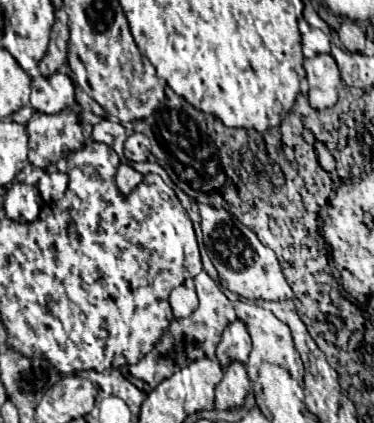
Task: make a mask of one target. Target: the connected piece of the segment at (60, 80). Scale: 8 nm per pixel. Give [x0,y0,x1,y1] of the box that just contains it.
[30,72,76,114]

